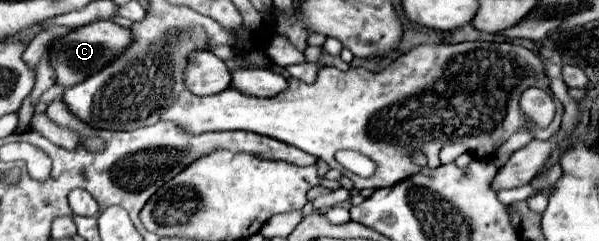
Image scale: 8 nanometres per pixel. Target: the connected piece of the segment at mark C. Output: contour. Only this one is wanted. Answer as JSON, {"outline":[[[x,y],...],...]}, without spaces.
{"outline":[[[91,22],[87,26],[79,26],[71,30],[69,34],[53,40],[47,48],[49,64],[55,70],[55,84],[63,88],[71,88],[91,76],[93,72],[99,72],[105,64],[111,64],[117,56],[125,52],[125,48],[133,44],[133,32],[129,28],[123,28],[115,22]]]}

